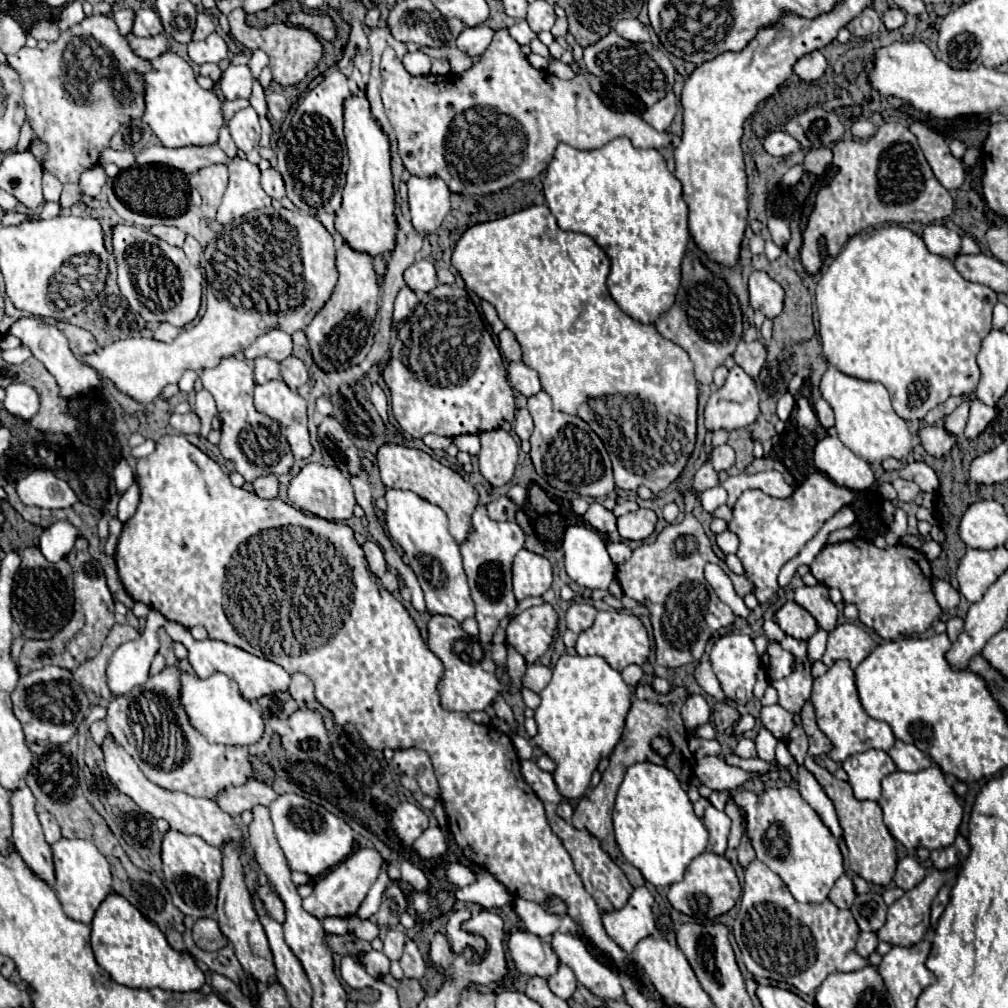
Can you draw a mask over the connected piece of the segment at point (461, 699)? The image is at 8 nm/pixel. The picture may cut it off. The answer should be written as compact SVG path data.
M432 615L428 623L428 647L444 663L444 679L440 683L440 699L446 709L452 711L484 711L496 697L506 689L502 679L496 677L496 663L492 659L490 647L480 643L478 637L468 635L452 617Z

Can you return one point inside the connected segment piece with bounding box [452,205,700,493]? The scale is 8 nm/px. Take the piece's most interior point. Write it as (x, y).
(637, 391)

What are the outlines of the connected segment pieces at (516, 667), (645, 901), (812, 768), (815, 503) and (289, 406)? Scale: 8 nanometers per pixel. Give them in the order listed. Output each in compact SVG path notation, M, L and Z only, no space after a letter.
M506 643L506 651L508 651L508 657L506 657L506 665L508 665L508 675L510 675L510 679L512 679L512 685L510 685L510 689L512 691L520 691L522 689L522 683L520 683L520 679L522 679L522 675L526 673L526 661L524 661L524 657L512 647L512 645L508 645Z
M636 887L628 903L616 911L602 911L602 923L606 933L626 951L632 953L634 945L656 931L652 913L654 899L646 887Z
M812 757L806 759L806 769L816 777L816 781L822 785L826 795L832 799L840 825L844 829L844 841L850 851L850 869L858 873L862 879L874 883L874 885L890 885L894 871L896 871L896 839L890 835L882 821L882 809L874 801L858 801L852 795L852 787L846 781L838 781L834 775L830 775L826 769L818 767Z
M820 471L812 473L786 499L776 499L754 489L744 491L738 497L732 509L732 519L728 521L728 531L736 533L740 539L736 555L744 565L744 577L754 585L752 593L758 603L766 603L772 595L776 595L780 589L778 573L782 565L794 559L798 555L798 547L804 547L804 543L820 531L824 521L834 517L842 507L850 505L852 499L854 493L850 489L832 483L832 479Z
M282 379L256 385L254 405L260 413L272 417L286 435L294 459L308 459L312 455L308 425L306 425L306 401L288 389Z

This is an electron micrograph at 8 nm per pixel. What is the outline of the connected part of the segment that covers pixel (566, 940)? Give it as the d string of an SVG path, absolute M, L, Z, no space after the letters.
M570 933L552 935L552 949L558 959L568 965L578 983L588 987L600 999L624 999L620 975L602 965L584 945L584 941Z

